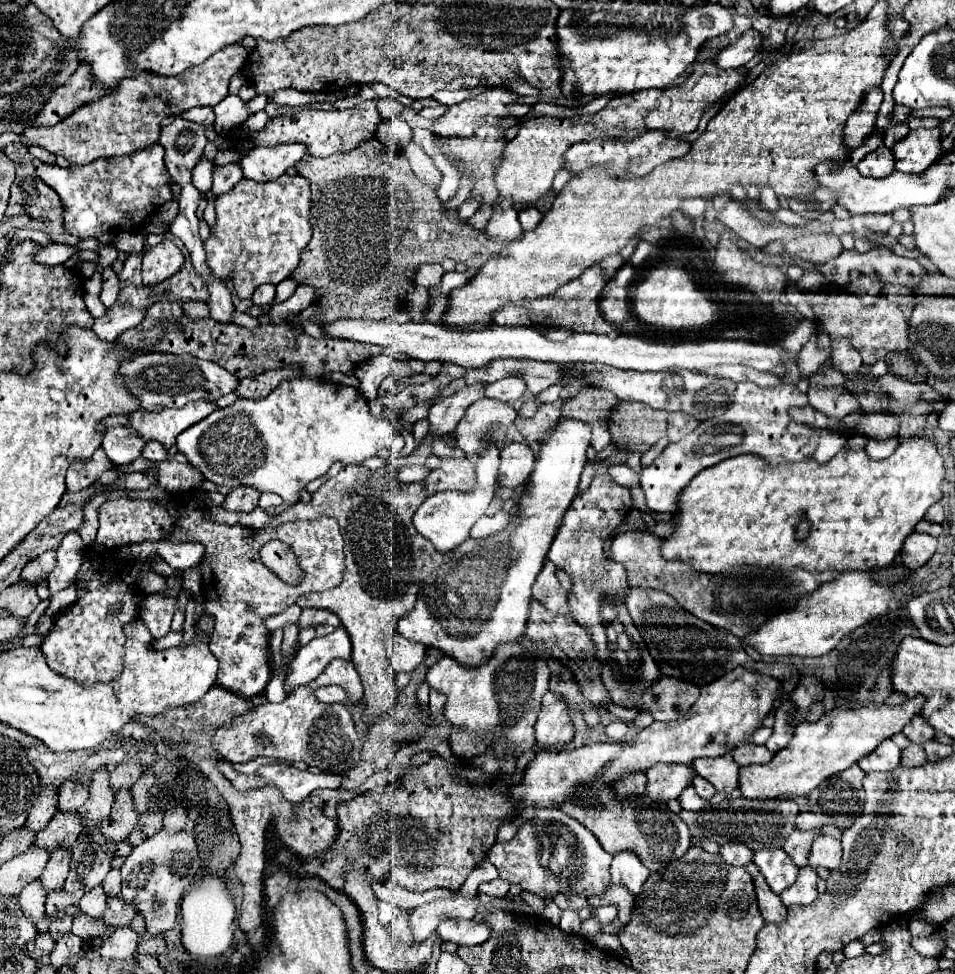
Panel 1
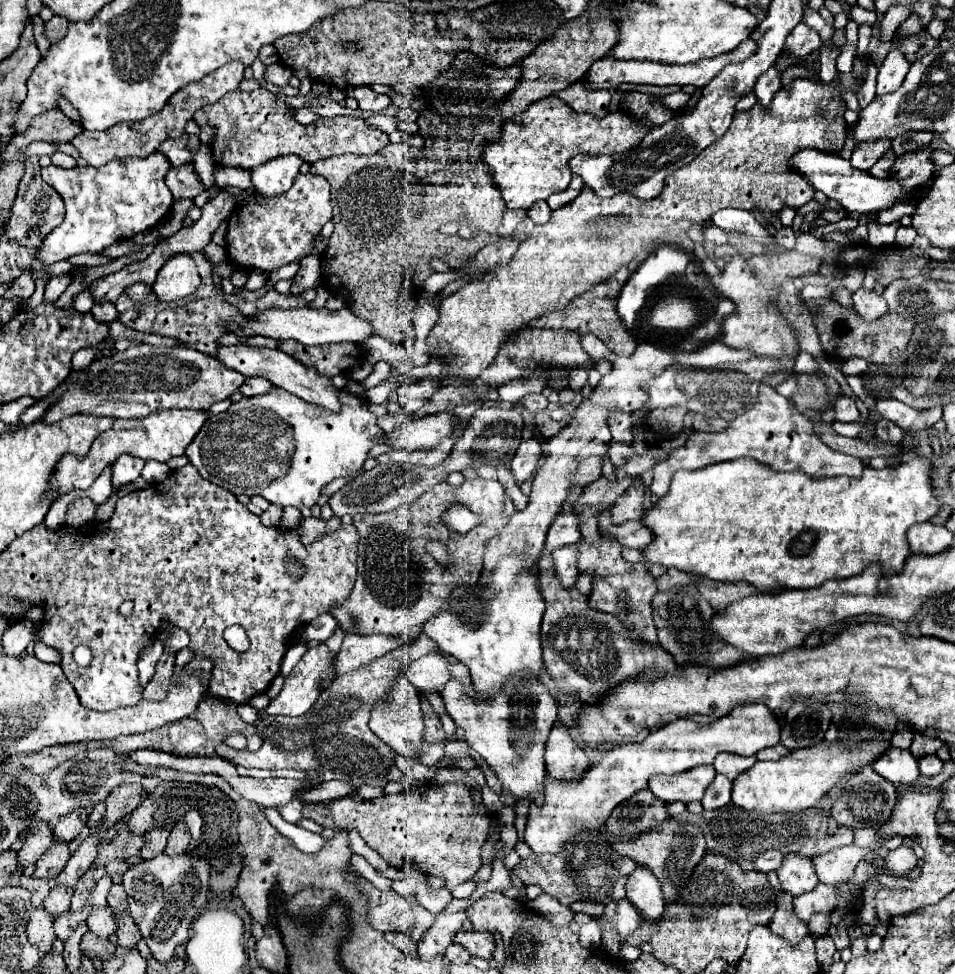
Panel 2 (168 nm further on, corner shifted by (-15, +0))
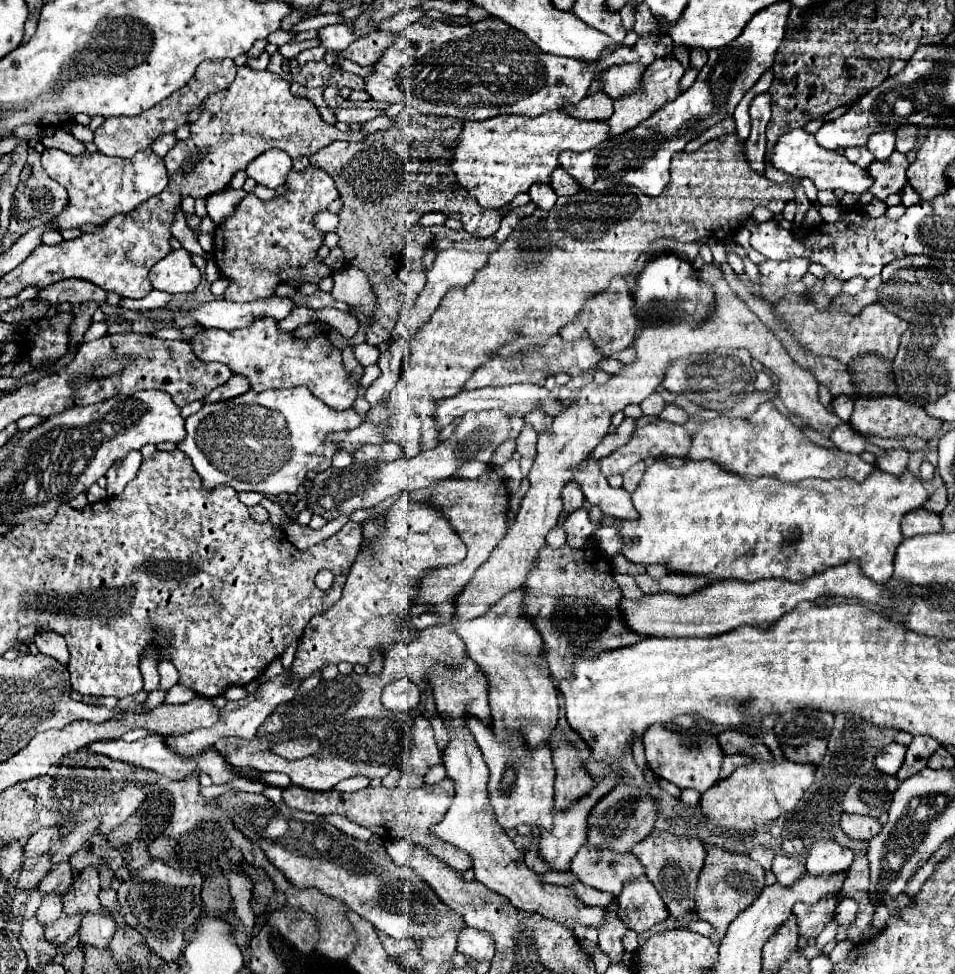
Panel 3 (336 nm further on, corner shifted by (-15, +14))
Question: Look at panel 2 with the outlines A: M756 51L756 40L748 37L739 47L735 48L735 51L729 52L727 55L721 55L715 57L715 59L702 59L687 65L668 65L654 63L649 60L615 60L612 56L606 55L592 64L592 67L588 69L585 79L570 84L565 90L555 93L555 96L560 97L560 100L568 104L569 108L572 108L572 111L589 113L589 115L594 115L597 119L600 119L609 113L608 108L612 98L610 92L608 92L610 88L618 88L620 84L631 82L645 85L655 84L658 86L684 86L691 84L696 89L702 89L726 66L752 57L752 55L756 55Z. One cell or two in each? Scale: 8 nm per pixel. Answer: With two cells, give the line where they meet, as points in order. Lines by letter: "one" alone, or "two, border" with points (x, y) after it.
A: two, border (585, 79), (589, 87), (607, 90)

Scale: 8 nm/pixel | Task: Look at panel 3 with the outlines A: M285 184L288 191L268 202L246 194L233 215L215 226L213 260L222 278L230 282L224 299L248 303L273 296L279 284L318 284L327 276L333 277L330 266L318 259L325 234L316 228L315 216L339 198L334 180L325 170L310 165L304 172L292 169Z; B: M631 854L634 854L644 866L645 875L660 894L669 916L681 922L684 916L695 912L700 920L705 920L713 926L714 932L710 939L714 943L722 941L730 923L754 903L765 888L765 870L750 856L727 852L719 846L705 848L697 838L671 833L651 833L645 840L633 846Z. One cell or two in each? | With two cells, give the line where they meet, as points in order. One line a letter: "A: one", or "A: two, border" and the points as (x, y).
A: one
B: two, border (706, 848), (705, 858), (699, 871), (694, 892), (694, 911)

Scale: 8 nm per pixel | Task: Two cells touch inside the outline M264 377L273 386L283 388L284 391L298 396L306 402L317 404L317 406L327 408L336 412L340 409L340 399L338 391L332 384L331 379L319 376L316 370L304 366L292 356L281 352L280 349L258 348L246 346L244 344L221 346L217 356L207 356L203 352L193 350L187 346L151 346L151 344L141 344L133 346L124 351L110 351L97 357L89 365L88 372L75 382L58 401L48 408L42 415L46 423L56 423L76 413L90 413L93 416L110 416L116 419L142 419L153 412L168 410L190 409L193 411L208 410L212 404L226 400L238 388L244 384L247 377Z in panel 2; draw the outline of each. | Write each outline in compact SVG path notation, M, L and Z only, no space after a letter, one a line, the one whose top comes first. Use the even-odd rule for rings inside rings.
M141 344L97 357L89 365L88 372L53 402L41 419L51 424L76 413L142 419L153 412L175 409L208 410L212 404L226 400L238 391L246 378L234 368L225 367L215 357L187 346Z
M244 344L221 346L215 357L225 367L234 368L246 377L264 377L272 383L273 386L283 388L284 391L298 396L306 402L317 404L317 406L327 408L336 412L340 409L340 399L338 399L338 391L332 384L331 379L319 376L316 370L304 366L292 356L281 352L280 349L258 348L246 346Z

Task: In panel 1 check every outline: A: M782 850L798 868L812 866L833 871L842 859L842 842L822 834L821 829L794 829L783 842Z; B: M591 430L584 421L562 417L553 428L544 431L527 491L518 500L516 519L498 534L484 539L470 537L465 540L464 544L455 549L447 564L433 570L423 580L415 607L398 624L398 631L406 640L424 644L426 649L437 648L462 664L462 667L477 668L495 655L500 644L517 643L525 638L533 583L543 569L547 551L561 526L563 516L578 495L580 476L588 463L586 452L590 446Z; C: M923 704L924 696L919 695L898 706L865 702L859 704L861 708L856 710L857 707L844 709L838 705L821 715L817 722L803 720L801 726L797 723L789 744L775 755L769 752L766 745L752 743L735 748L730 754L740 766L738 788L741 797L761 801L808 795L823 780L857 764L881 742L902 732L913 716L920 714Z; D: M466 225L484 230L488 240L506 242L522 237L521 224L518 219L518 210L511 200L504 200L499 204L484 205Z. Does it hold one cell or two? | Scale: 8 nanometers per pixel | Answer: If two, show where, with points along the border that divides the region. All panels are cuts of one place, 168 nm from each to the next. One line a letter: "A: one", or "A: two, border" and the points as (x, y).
A: two, border (821, 833), (812, 841), (809, 848), (808, 865)
B: one
C: two, border (772, 755), (768, 762), (762, 764), (749, 763), (740, 767)
D: two, border (492, 205), (490, 218), (485, 224), (484, 229)

